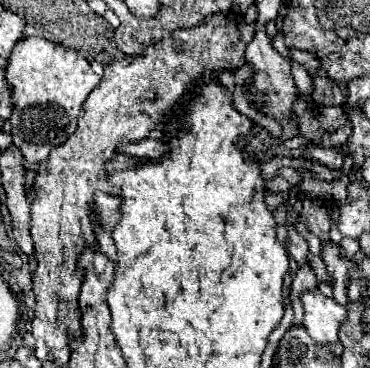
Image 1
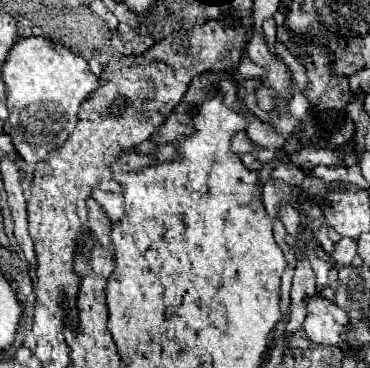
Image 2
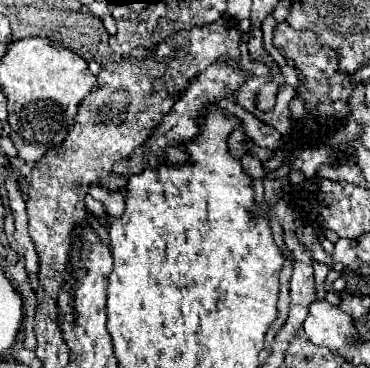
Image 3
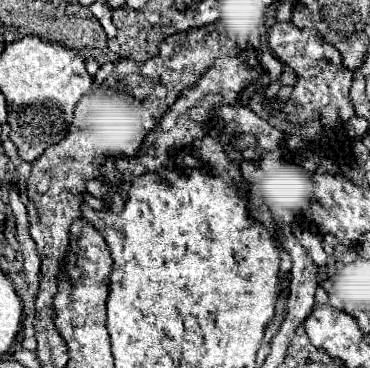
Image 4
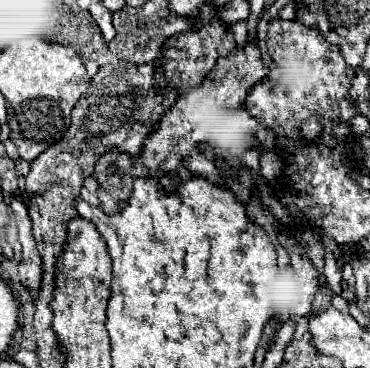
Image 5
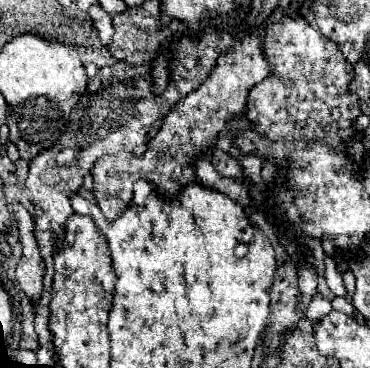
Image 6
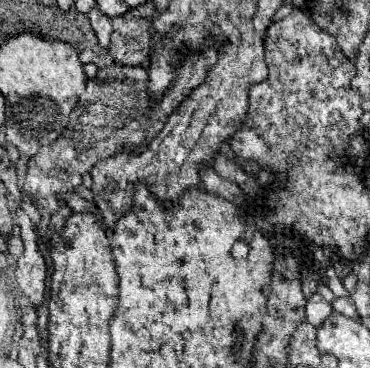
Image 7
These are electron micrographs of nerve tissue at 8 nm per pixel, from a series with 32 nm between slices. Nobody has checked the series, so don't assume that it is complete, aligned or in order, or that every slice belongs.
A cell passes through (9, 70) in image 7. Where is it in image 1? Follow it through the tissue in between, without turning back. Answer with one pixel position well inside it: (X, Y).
(50, 83)

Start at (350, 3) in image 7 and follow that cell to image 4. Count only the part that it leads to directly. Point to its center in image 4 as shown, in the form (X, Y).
(347, 5)

